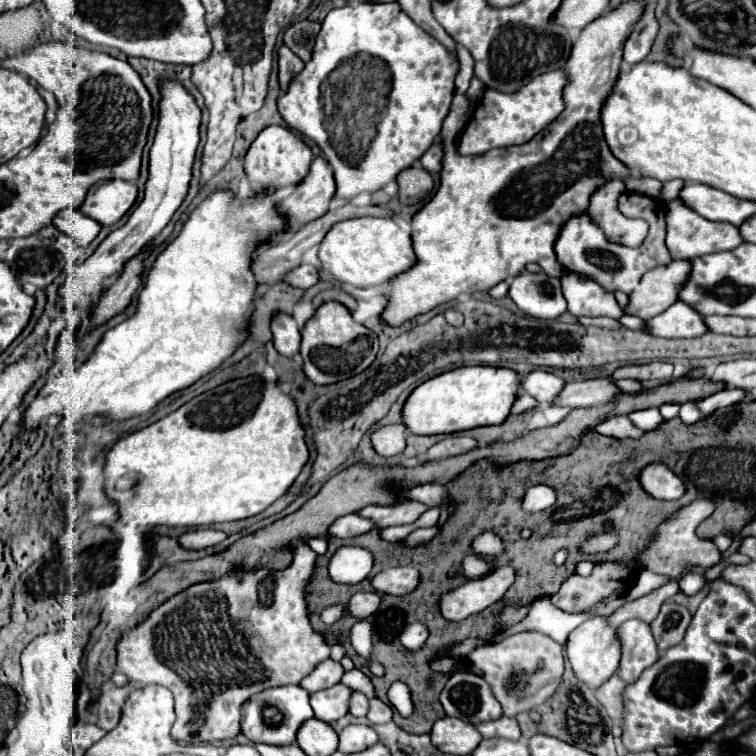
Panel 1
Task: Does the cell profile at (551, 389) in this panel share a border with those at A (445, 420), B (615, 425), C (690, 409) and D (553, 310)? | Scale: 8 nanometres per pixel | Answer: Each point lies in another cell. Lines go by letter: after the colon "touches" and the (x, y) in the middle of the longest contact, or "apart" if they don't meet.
A: touches (520, 384)
B: apart
C: apart
D: apart

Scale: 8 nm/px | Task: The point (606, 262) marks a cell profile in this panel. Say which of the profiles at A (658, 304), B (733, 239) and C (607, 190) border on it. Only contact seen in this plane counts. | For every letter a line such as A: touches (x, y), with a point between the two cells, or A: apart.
A: touches (648, 271)
B: touches (666, 234)
C: touches (625, 217)

